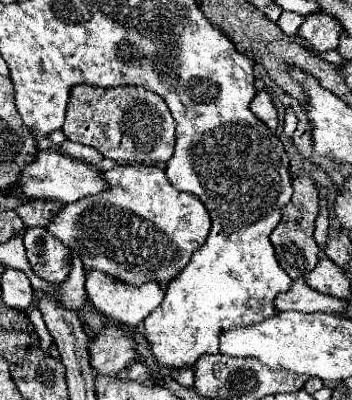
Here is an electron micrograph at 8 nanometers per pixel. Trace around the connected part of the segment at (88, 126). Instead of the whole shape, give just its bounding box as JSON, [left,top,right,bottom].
[63,84,175,164]

